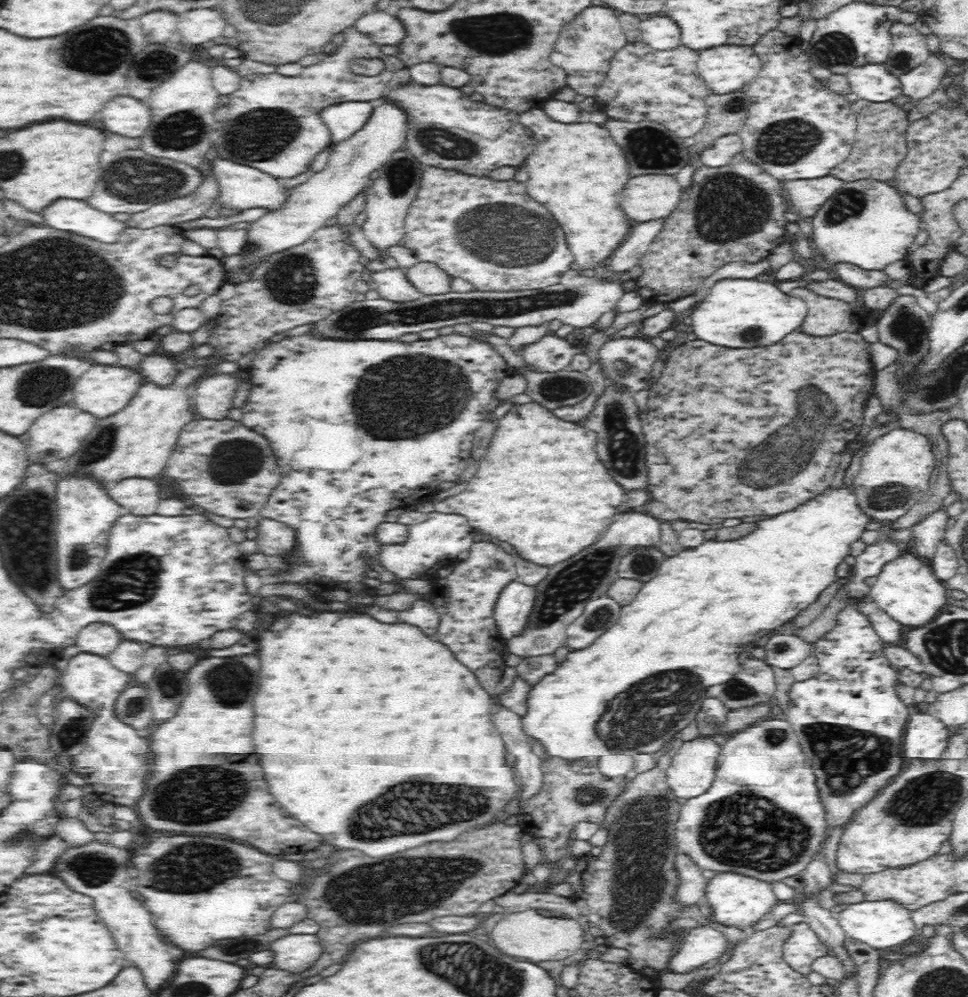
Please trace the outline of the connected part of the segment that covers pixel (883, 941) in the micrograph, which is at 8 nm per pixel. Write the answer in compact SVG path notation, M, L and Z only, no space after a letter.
M888 900L848 904L843 906L843 909L837 915L837 919L847 937L854 938L878 950L897 948L906 944L915 936L916 931L911 910L901 907L900 904L893 904Z

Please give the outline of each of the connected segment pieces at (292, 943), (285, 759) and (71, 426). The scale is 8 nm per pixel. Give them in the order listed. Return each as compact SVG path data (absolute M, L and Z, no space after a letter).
M312 934L284 936L284 938L272 942L269 949L276 956L274 964L270 964L270 966L286 970L292 975L308 970L323 952L321 942L316 935Z
M322 612L314 616L290 614L278 618L268 630L264 630L258 644L260 682L254 696L254 752L260 754L260 764L274 800L282 806L282 810L288 812L288 816L300 820L306 828L320 834L326 844L340 850L362 850L370 858L384 858L428 842L452 842L462 832L496 824L496 812L508 808L508 802L519 791L512 767L508 766L504 757L504 741L493 721L492 702L496 698L486 694L476 676L464 664L460 664L452 652L444 648L444 644L422 636L418 628L408 624L378 624L368 614L354 612L352 616L340 616L340 612Z
M70 404L52 409L32 424L26 434L26 440L22 441L26 444L30 463L46 465L54 460L72 457L80 450L80 446L96 425L96 419L76 407L71 407Z

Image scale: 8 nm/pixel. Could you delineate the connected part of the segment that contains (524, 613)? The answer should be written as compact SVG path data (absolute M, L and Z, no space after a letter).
M514 580L502 588L494 604L492 616L501 639L509 640L524 630L534 600L534 586L526 586Z

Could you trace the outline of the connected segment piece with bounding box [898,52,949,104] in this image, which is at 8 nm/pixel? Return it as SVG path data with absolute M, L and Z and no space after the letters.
M943 54L931 55L922 64L908 71L906 74L898 76L902 94L911 98L910 102L916 104L922 98L930 96L945 77L949 60L946 60Z

